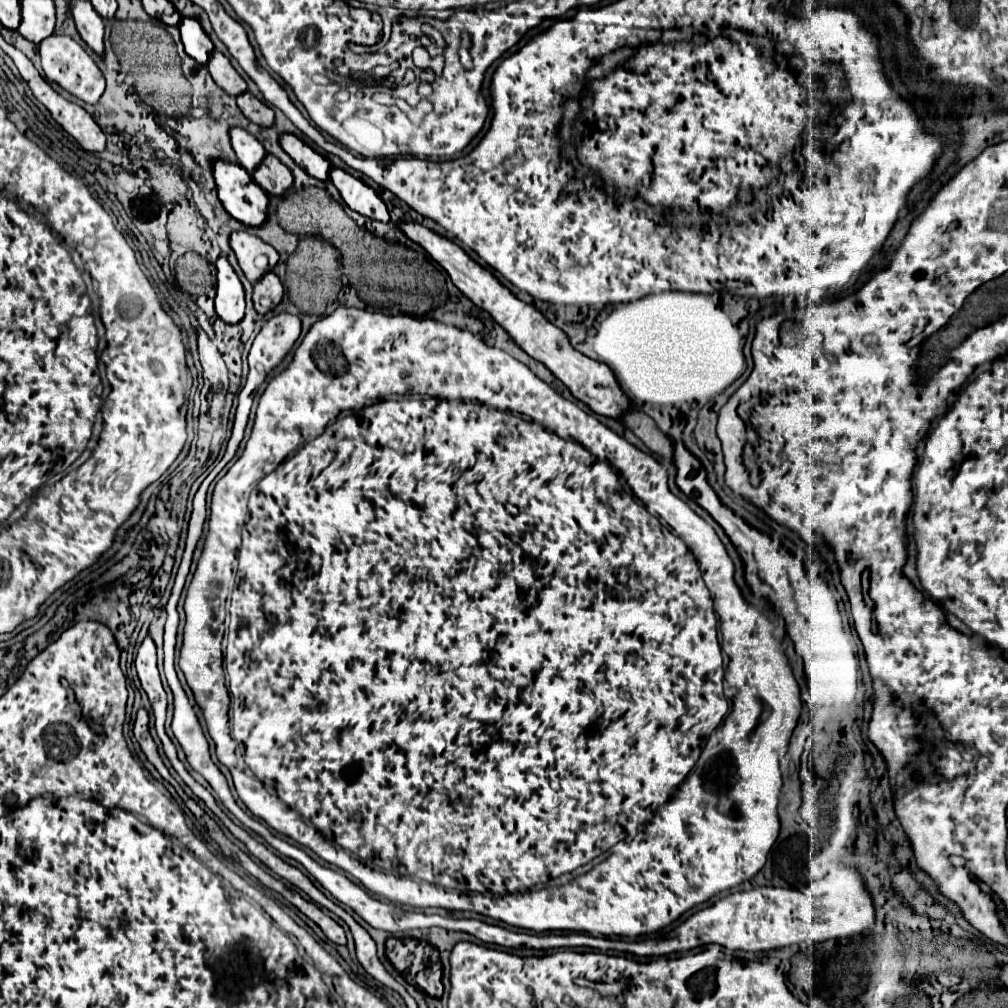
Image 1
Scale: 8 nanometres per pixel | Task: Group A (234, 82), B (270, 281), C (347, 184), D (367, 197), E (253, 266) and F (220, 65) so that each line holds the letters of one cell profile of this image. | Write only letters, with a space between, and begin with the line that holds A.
A F
B
C D
E

